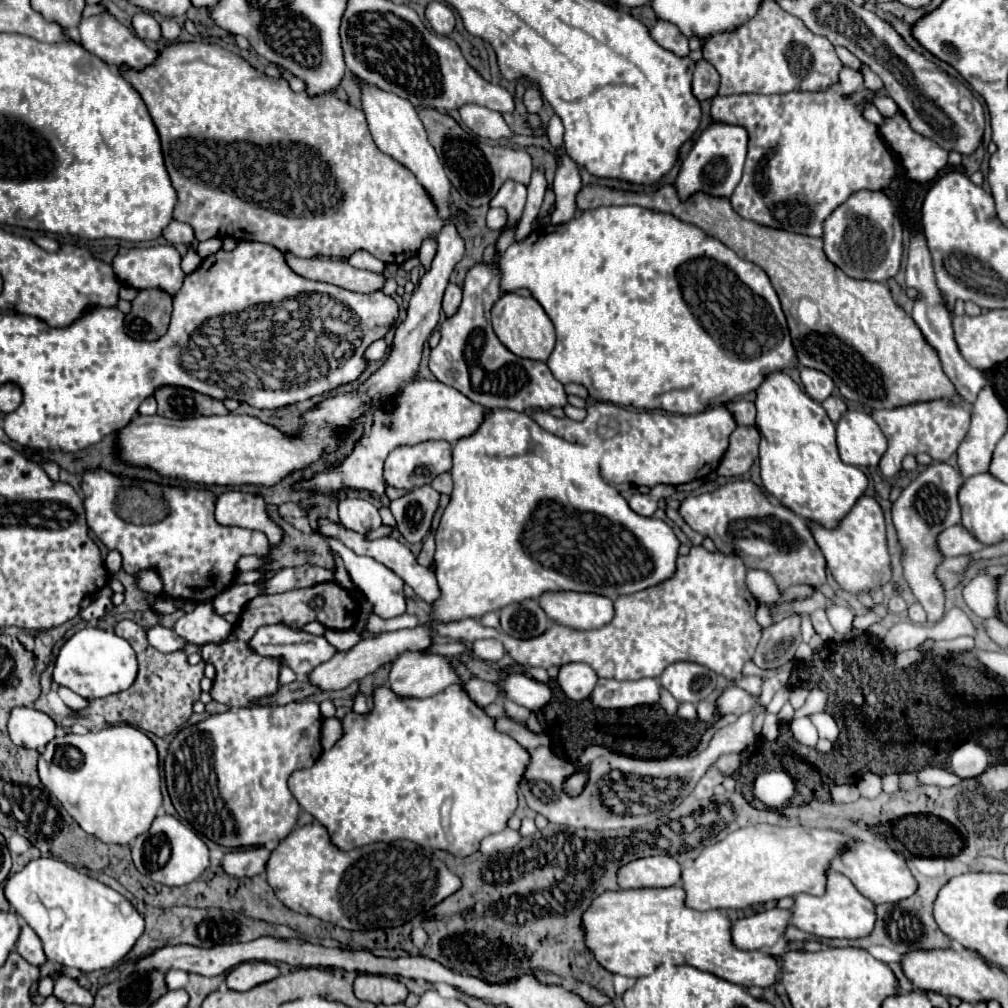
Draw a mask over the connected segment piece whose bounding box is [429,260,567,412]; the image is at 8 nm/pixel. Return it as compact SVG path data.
M481 260L469 268L469 272L465 276L465 284L463 284L463 302L453 316L443 320L441 340L439 340L437 348L431 350L429 368L431 368L433 376L439 382L459 390L469 400L473 400L485 408L513 408L517 412L529 412L529 408L541 408L541 410L565 408L567 394L563 390L563 384L553 378L547 364L535 362L535 360L523 360L523 358L511 354L495 336L495 332L491 328L491 308L503 294L505 294L505 290L501 288L501 270L499 270L497 262Z

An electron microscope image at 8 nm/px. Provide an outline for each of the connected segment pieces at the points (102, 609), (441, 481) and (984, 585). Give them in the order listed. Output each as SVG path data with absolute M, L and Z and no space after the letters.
M105 586L105 588L101 588L99 592L97 592L97 596L95 596L95 600L87 606L87 608L83 608L81 610L81 620L85 620L85 622L91 622L91 620L99 620L101 616L105 616L111 608L113 608L113 604L111 604L111 588L109 586Z
M441 474L441 476L437 476L437 480L433 480L431 486L433 486L437 492L441 492L441 494L451 494L451 492L453 492L451 474Z
M977 576L963 586L963 600L967 606L981 618L995 616L997 606L997 592L995 592L995 578L991 576Z

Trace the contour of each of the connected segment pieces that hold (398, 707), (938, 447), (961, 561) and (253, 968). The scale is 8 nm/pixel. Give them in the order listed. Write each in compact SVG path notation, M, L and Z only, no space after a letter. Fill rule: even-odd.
M389 684L385 686L377 686L373 690L373 710L369 714L357 714L357 712L349 712L341 724L343 724L343 734L341 738L335 742L335 746L327 752L323 752L317 762L311 768L305 770L295 770L289 776L289 790L295 796L295 800L301 804L301 808L305 812L309 812L321 826L327 828L331 844L339 850L353 850L365 844L375 844L375 842L395 842L395 840L411 840L423 848L431 848L431 850L445 850L453 856L471 856L479 850L479 844L485 836L501 832L507 828L509 818L515 814L517 810L517 790L519 784L523 780L525 770L529 768L531 762L531 752L527 748L523 748L515 738L511 738L509 734L503 734L495 728L495 718L487 716L485 710L481 706L477 706L469 694L465 692L463 686L453 684L429 698L401 698L397 696Z
M947 400L909 404L905 408L895 410L875 410L873 420L879 424L889 444L887 452L879 462L879 470L885 478L893 478L895 474L901 472L901 460L907 454L915 456L919 452L927 452L935 462L947 462L957 452L961 440L969 430L967 408L951 406Z
M969 556L945 558L945 560L937 566L937 570L935 570L939 582L945 584L945 586L949 586L949 588L957 586L957 584L961 582L961 578L963 578L963 570L965 570L967 562L969 562Z
M245 962L245 964L239 964L237 968L231 968L227 978L225 978L225 984L231 988L231 990L239 990L239 992L245 992L245 990L251 990L253 986L259 986L263 982L269 982L273 980L275 976L279 976L279 970L275 964L269 964L269 962Z

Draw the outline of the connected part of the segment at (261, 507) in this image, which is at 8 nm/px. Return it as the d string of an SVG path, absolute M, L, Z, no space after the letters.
M223 492L217 498L215 520L223 526L259 530L269 538L271 546L277 546L283 540L283 530L269 518L263 496L253 492Z

